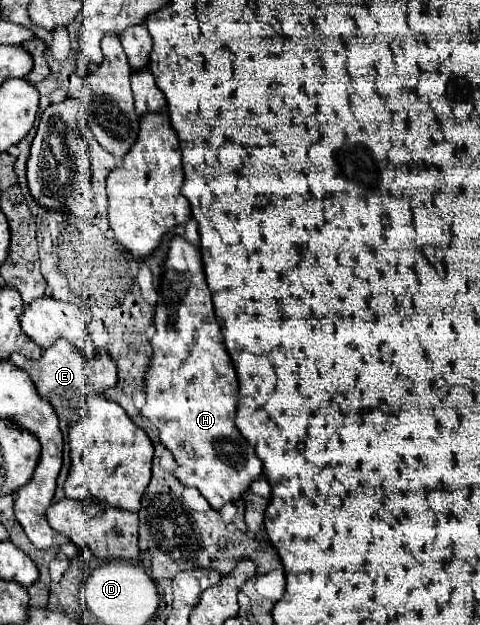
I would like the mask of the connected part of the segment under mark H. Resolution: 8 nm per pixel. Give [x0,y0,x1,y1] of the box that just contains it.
[141,237,263,509]

